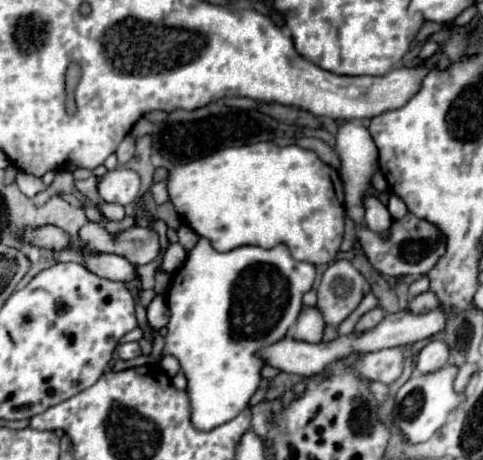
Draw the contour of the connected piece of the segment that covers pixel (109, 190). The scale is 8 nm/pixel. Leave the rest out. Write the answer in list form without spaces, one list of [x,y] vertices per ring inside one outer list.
[[[118,166],[110,172],[106,172],[100,180],[98,180],[98,194],[102,200],[106,202],[116,202],[116,204],[130,204],[140,188],[140,176],[126,168],[126,166]]]

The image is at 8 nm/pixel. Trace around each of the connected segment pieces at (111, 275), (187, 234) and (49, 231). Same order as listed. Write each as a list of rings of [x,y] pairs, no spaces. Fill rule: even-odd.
[[[92,254],[84,258],[86,268],[100,278],[108,278],[114,282],[130,282],[138,278],[136,268],[122,256],[116,254]]]
[[[180,226],[178,228],[178,242],[182,244],[182,248],[186,250],[186,252],[190,252],[194,246],[196,246],[196,242],[198,242],[198,234],[194,234],[188,226]]]
[[[42,226],[38,230],[26,230],[24,232],[24,240],[28,240],[34,246],[40,248],[50,248],[50,250],[60,250],[60,248],[68,248],[70,238],[66,232],[62,232],[56,226]]]

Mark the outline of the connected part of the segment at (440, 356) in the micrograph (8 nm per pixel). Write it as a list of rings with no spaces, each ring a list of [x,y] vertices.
[[[440,338],[430,340],[420,350],[418,360],[416,360],[416,368],[420,372],[434,372],[446,364],[448,364],[448,346],[444,346],[444,340],[440,340]]]

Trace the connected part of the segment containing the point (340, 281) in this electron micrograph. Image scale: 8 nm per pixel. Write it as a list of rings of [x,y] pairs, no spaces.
[[[332,262],[318,286],[318,304],[326,326],[338,326],[344,322],[360,304],[360,300],[370,292],[366,278],[348,262]]]

